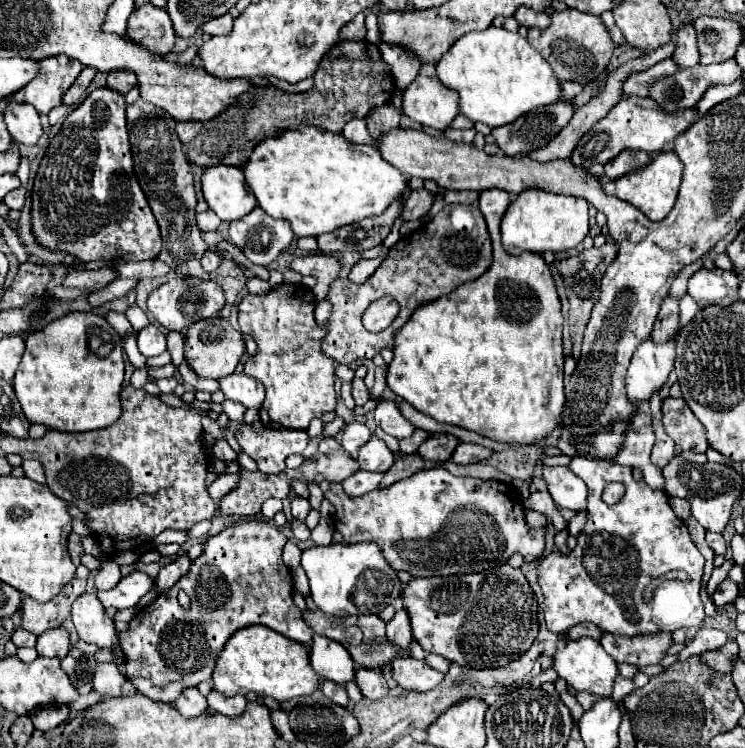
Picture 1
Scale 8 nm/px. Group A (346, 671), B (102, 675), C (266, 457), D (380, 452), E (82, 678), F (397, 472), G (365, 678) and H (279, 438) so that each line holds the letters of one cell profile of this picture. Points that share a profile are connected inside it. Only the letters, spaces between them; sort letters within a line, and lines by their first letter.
A
B
C H
D
E
F
G

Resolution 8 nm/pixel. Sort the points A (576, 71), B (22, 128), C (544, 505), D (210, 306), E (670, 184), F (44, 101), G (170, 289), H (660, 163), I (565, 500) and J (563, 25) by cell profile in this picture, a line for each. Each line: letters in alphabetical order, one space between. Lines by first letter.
A J
B
C
D G
E H
F
I

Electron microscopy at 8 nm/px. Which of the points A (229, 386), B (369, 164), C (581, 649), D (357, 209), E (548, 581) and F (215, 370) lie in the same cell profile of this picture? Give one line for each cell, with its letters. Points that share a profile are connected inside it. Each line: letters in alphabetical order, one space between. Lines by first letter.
A
B D
C
E
F

